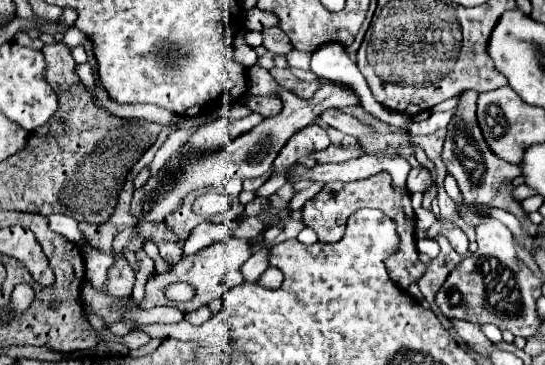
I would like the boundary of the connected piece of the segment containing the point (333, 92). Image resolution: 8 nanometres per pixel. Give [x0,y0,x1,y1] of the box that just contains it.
[129,64,359,224]

